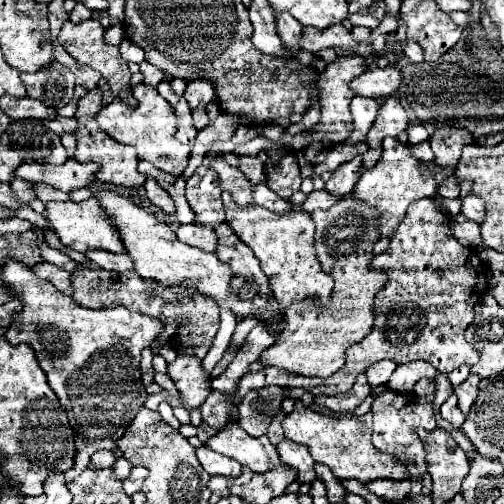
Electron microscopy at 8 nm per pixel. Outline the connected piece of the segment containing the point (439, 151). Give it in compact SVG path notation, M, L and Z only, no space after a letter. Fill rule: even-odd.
M436 128L430 138L430 146L436 154L434 162L450 168L456 168L460 152L468 144L476 144L476 138L470 130L464 128Z

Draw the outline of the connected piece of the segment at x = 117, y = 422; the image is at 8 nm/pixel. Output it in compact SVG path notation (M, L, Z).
M14 260L2 268L2 280L16 292L16 298L24 300L22 312L14 316L14 322L6 330L6 340L10 344L30 344L34 352L46 350L46 354L36 354L38 364L74 430L76 456L72 470L66 472L70 482L84 472L94 452L118 448L116 442L144 406L146 388L140 380L140 352L160 338L164 324L122 306L110 310L82 308L72 296L58 292Z

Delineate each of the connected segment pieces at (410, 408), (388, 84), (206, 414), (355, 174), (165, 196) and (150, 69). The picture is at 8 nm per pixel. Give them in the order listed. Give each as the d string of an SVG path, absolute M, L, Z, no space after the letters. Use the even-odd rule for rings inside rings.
M396 394L396 410L394 404L390 402L388 396L378 396L372 404L372 414L374 414L374 436L372 442L380 452L388 452L388 454L396 454L396 456L412 456L408 468L412 474L412 498L420 496L422 492L422 482L420 482L420 474L418 472L426 472L424 466L424 448L422 444L418 444L418 434L416 428L424 426L426 430L434 430L436 428L436 416L434 416L434 408L432 408L432 396L412 396L412 394ZM420 458L420 460L418 460Z
M388 66L364 72L364 76L358 76L358 80L352 82L352 90L368 98L388 98L396 94L400 82L402 82L402 72Z
M214 390L212 396L208 396L208 400L202 404L200 414L208 426L220 430L228 422L228 400L224 398L224 394Z
M356 156L352 162L338 166L332 172L332 178L326 182L324 190L334 198L342 198L342 196L350 194L358 182L358 178L360 178L360 164L362 164L362 158Z
M148 178L146 184L144 184L144 188L146 188L146 194L148 194L148 198L150 198L150 202L152 202L154 206L162 208L166 214L174 214L174 212L176 212L174 200L170 198L170 194L168 194L164 188L158 186L158 182L156 182L154 178Z
M146 60L140 64L140 72L144 74L144 82L150 84L150 86L154 86L154 88L156 88L156 86L162 82L162 78L164 78L164 72L162 72L160 68L152 66L152 64L146 62Z

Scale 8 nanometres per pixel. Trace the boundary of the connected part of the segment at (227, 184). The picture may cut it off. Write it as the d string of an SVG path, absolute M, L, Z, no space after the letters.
M216 156L212 160L212 170L220 178L220 188L228 190L234 196L234 200L236 200L238 206L254 204L252 202L252 184L250 184L250 180L238 168L232 168L224 160L224 156Z

